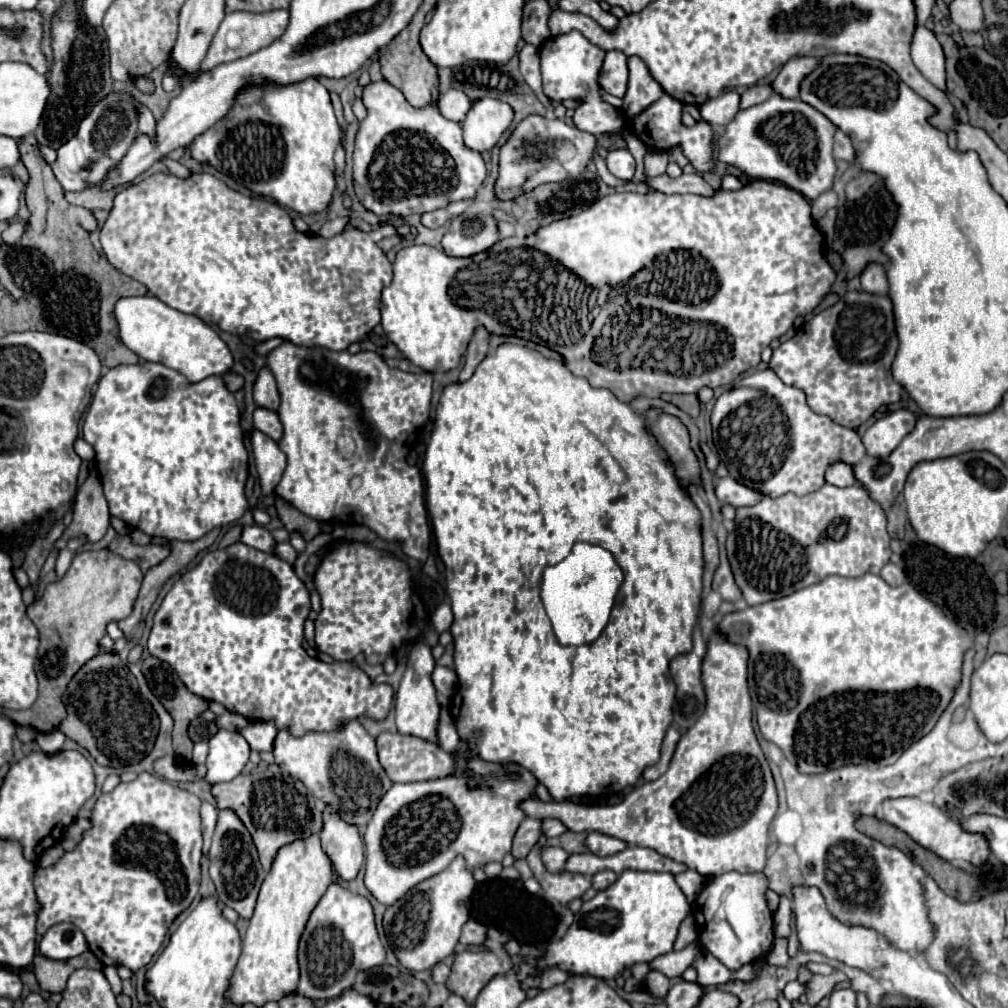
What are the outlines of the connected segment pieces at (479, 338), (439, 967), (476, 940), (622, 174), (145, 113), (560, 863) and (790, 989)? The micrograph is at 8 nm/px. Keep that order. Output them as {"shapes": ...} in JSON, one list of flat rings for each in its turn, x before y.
{"shapes":[[[479,326,479,328,475,328,475,334,469,340,469,346,467,346,467,352,465,352,467,362,465,362,465,366,459,374,459,382,467,380,473,374,475,366,487,356,487,352,489,352,489,332,487,332,487,328]],[[439,962,439,964,435,964,435,968,431,968,431,980,433,980,435,984,443,984,443,982,447,980,449,972,451,972,451,968,449,968,447,964]],[[467,920,467,924,461,930,461,944,463,946,481,946,485,940,487,928,475,920]],[[627,148,609,150,607,168,619,180,631,180,635,176,635,160]],[[137,104,137,122,139,122,139,130,147,136,155,134,155,118,151,114,151,110,143,104]],[[543,848,543,864,547,872,551,874,561,874,565,872,565,862,569,854,563,848]],[[789,982,789,984,783,988,783,994,785,994,787,1000,797,1000,803,992,807,992,807,990,805,990,805,986,799,984,799,982]]]}

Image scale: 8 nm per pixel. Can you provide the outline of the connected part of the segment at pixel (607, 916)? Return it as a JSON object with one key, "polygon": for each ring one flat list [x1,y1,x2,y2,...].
{"polygon":[[621,872,615,884,607,890,597,892,597,896,589,902,583,902,581,912,575,916,571,928,561,940,553,940,547,944,547,956,541,966,557,964,561,970,573,974,589,974,595,978,617,978,625,968,631,968,637,962,651,962,653,958,667,954,673,950,673,942,677,938,679,924,691,914,691,906,687,896,677,886,675,876,671,872]]}

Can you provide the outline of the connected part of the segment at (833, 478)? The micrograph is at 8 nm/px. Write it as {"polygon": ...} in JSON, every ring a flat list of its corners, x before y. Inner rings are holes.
{"polygon":[[833,462,829,464,827,472,825,472,825,480,833,486,839,486,839,488,845,488,845,486,853,486,855,484,855,476,851,472,851,466,849,464,843,464,843,462]]}

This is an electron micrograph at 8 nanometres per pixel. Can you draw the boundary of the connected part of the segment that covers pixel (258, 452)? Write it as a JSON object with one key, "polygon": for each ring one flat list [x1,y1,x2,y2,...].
{"polygon":[[253,430,253,434,251,434,251,448,253,448,259,482,261,482,261,494,269,496,275,492,275,486,279,484,279,480,283,476,287,458,279,450,277,442,259,430]]}

